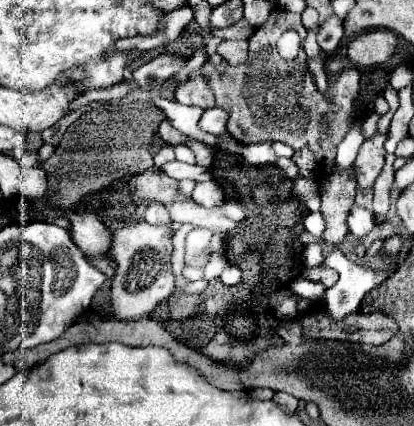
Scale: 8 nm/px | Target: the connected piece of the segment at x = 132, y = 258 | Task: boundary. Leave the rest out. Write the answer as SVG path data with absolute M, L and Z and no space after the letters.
M147 222L117 226L113 230L113 244L109 258L117 264L117 274L111 286L111 304L115 316L121 320L139 320L143 314L153 312L161 300L165 300L173 290L171 272L171 238L167 236L171 226L153 226Z

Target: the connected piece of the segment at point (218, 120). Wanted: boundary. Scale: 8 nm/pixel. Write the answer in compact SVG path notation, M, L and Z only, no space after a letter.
M209 108L209 110L205 110L205 112L201 114L201 118L199 118L199 128L201 128L203 132L209 132L209 134L219 136L221 132L225 132L227 120L229 120L229 116L227 116L225 110L221 110L221 108Z

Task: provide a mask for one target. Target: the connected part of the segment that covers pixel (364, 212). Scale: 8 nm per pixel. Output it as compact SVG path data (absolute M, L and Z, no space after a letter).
M353 204L351 212L347 214L347 224L349 224L349 232L353 236L363 238L373 230L373 214L367 208Z

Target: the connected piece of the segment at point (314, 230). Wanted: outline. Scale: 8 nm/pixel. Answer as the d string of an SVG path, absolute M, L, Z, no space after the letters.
M311 212L311 214L307 214L305 219L303 220L304 227L313 234L313 236L317 236L319 238L319 234L323 232L323 216L319 214L319 212Z

